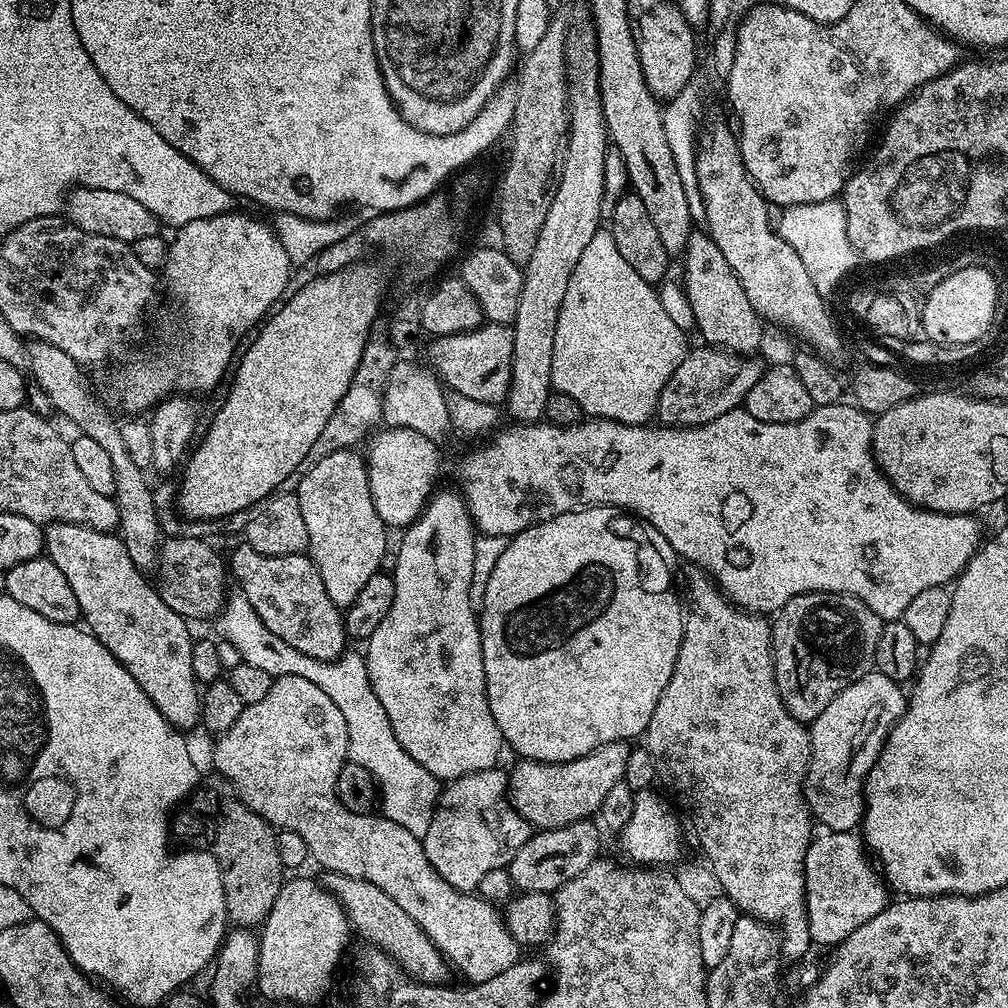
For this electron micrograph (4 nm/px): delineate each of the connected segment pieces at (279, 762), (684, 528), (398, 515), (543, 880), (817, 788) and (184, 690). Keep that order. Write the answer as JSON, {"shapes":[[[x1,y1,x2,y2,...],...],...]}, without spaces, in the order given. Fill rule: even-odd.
{"shapes":[[[297,676,275,677,270,686,270,694,266,694,266,698,262,698,262,702,254,702,245,706,238,722,234,722,234,726,230,726,230,730,223,732,217,740,220,741,217,742,216,749,212,752,212,760,216,763,217,770,220,771,217,773,232,785,238,793,239,799,243,800,246,806,250,806,250,810,257,812,273,828,299,834,301,838,305,839,309,857,313,861,317,860,324,872,346,874,350,878,358,878,362,882,370,882,374,886,378,886,378,890,382,890,382,894,390,894,390,898,394,898,394,902,398,902,398,906,402,906,402,910,406,910,406,914,410,914,410,918,414,918,414,922,427,934,430,942,434,942,434,946,438,946,438,950,444,955,444,959,448,961,449,965,455,971,457,968,468,979,465,981,469,985,486,982,490,978,510,970,515,966,516,961,521,959,521,945,517,944,515,938,510,934,510,930,505,926,504,917,498,911,497,905,481,900,479,895,471,892,460,892,454,886,450,886,450,882,446,882,446,878,442,878,438,874,438,870,434,870,434,866,430,866,430,858,426,858,426,850,421,837,410,834,410,830,398,826,398,822,390,822,383,814,363,816,362,814,354,814,350,810,346,810,346,806,342,806,336,793,336,783,342,766,348,760,348,731,346,730,346,718,342,718,342,710,338,710,338,706,334,706,334,701,328,697,326,690,318,690,318,686,314,686,314,682,306,682,306,678,298,678]],[[852,402,813,407,812,412,798,422,758,422,758,418,744,411,743,407,730,410,722,414,722,418,714,418,714,422,706,422,697,428,652,428,653,426,648,424,620,424,617,420,595,418,584,418,580,423,568,427,549,422,516,422,511,425,513,428,505,427,487,442,476,446,481,448,474,449,461,462,458,488,477,533,486,536,511,538,530,526,542,523,543,520,574,512,585,506,622,508,654,526,654,530,658,530,658,534,662,534,662,538,670,542,681,561,689,560,699,571,708,573,716,581,717,588,736,607,743,608,746,612,775,614,782,606,786,606,786,602,790,602,790,598,800,596,803,592,841,592,858,598,866,606,870,606,870,610,874,610,874,614,878,614,881,620,887,622,901,619,906,606,910,606,910,601,916,595,922,594,922,590,951,585,963,572,977,548,981,547,982,535,980,536,980,524,975,515,942,514,919,508,917,504,911,504,884,477,884,471,877,466,876,456,872,453,873,423,873,417]],[[388,426,384,430,377,431,371,437,372,445,368,448,368,454,366,452,370,494,374,498,374,510,378,510,378,518,382,518,385,526,403,530,417,520,437,487,440,452,436,449,437,441,428,440,412,429]],[[591,819,579,820,561,828,546,828,529,835,526,843,512,853,512,861,507,866,513,889,517,893,555,894,559,888,566,886,566,882,578,878,578,874,582,874,582,870,586,870,601,855,602,832,592,823]],[[875,670,867,672,862,678,858,678,858,682,854,682,850,686,846,686,846,690,842,690,834,698,834,702,830,702,830,706,826,706,826,710,822,710,822,714,818,714,818,718,813,720,808,728,808,737,810,738,810,746,812,747,812,756,808,760,808,773,804,776,804,796,808,799,808,810,812,813,817,821,820,820,823,826,829,832,851,832,861,827,864,819,864,782,868,778,868,772,874,766,874,762,880,757,880,752,884,749,884,743,888,741,888,735,892,733,892,728,900,721,900,715,904,713,904,709,908,707,908,696,903,692,901,685,895,680,886,678,886,674]],[[50,524,44,534,44,547,49,560,66,574,66,582,70,582,70,590,74,590,74,598,78,598,80,615,87,631,118,658,118,662,132,675,134,682,142,686,146,698,158,706,162,718,166,718,173,728,189,730,200,724,200,702,202,688,194,674,194,666,190,659,194,635,188,627,189,621,183,616,174,614,166,602,162,602,159,591,148,585,149,577,140,572,130,562,130,554,126,554,126,546,119,535,110,532,99,532,81,524]]]}

